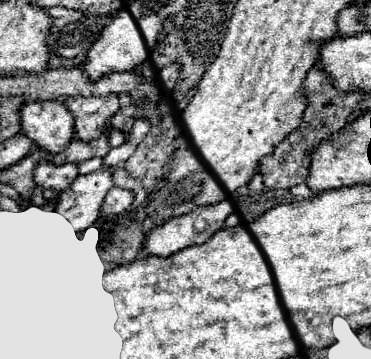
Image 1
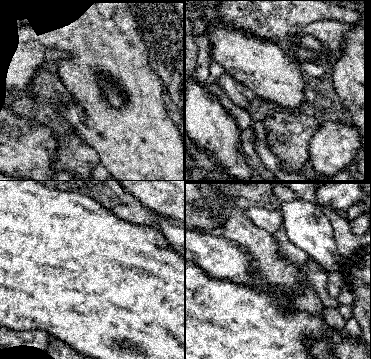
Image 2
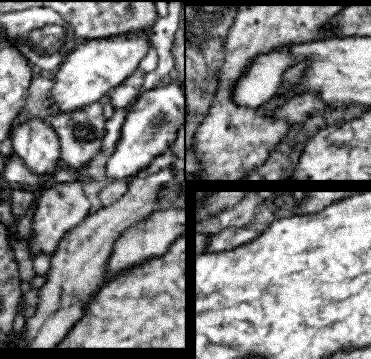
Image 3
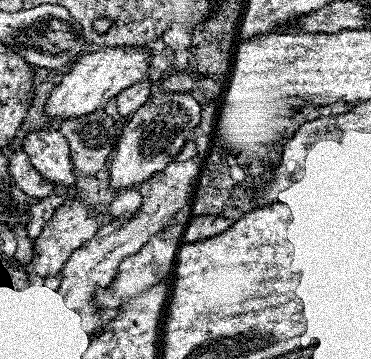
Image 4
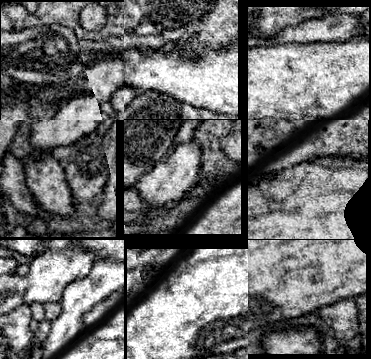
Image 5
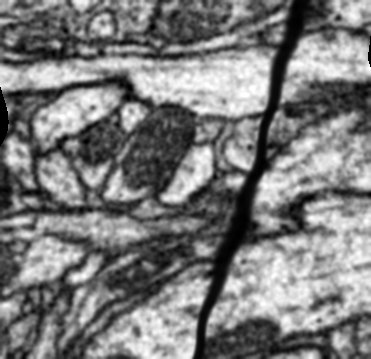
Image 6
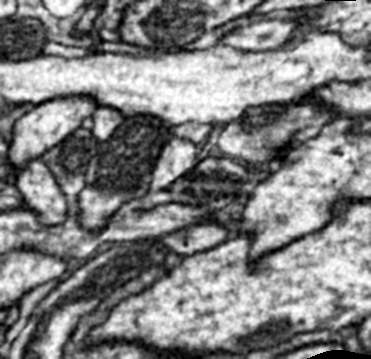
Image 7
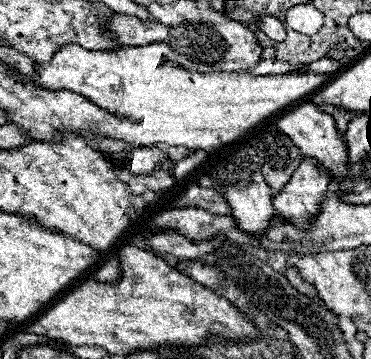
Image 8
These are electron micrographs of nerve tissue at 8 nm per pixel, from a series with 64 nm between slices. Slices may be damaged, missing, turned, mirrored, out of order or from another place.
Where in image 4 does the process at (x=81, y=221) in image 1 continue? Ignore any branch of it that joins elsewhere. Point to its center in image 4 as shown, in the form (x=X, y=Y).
(x=75, y=223)

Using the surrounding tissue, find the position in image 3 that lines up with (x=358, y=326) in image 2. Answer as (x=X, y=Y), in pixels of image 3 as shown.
(x=15, y=301)

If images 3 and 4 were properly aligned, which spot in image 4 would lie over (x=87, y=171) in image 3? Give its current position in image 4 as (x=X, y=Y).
(x=97, y=171)

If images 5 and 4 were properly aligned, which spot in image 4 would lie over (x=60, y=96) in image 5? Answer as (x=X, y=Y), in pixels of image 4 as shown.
(x=57, y=75)

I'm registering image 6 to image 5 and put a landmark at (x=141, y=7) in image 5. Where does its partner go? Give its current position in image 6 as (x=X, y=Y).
(x=160, y=18)

